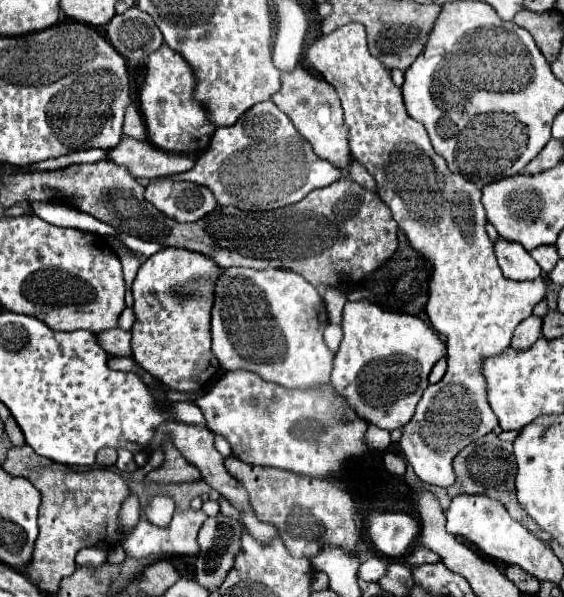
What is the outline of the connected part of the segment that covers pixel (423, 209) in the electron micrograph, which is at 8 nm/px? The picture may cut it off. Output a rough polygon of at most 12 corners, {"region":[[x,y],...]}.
{"region":[[352,22],[306,64],[410,248],[448,370],[398,446],[424,484],[498,424],[482,360],[542,278],[502,276],[480,188],[450,172]]}

